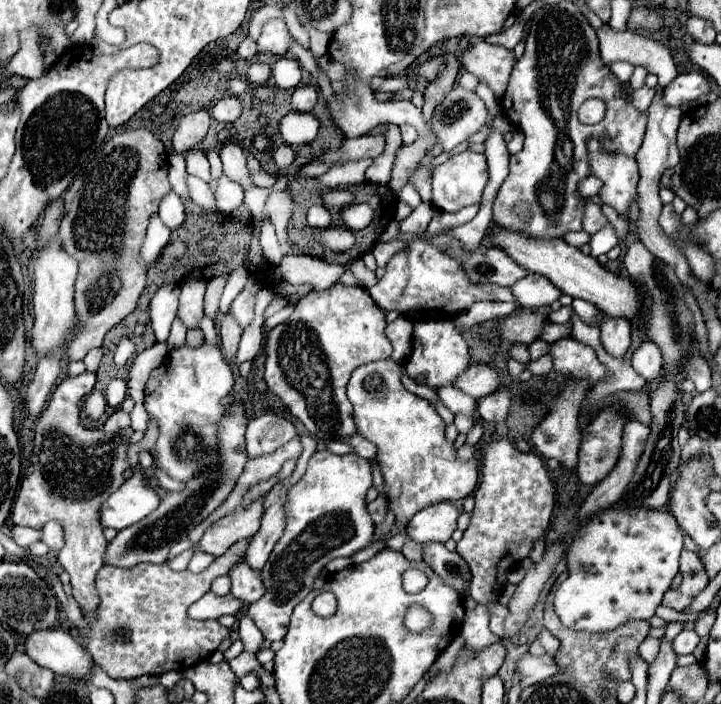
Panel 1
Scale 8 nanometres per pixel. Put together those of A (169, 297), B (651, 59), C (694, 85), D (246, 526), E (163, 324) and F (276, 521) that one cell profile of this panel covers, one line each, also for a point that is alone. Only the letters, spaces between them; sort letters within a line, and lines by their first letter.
A E
B
C
D
F

